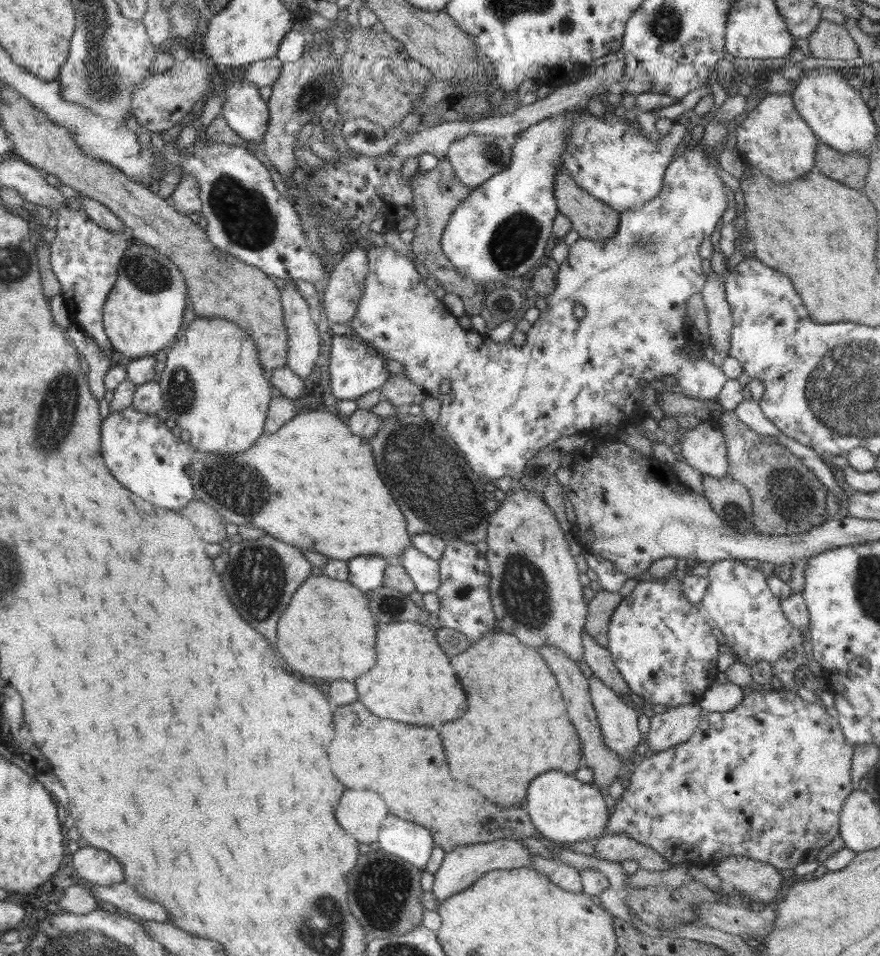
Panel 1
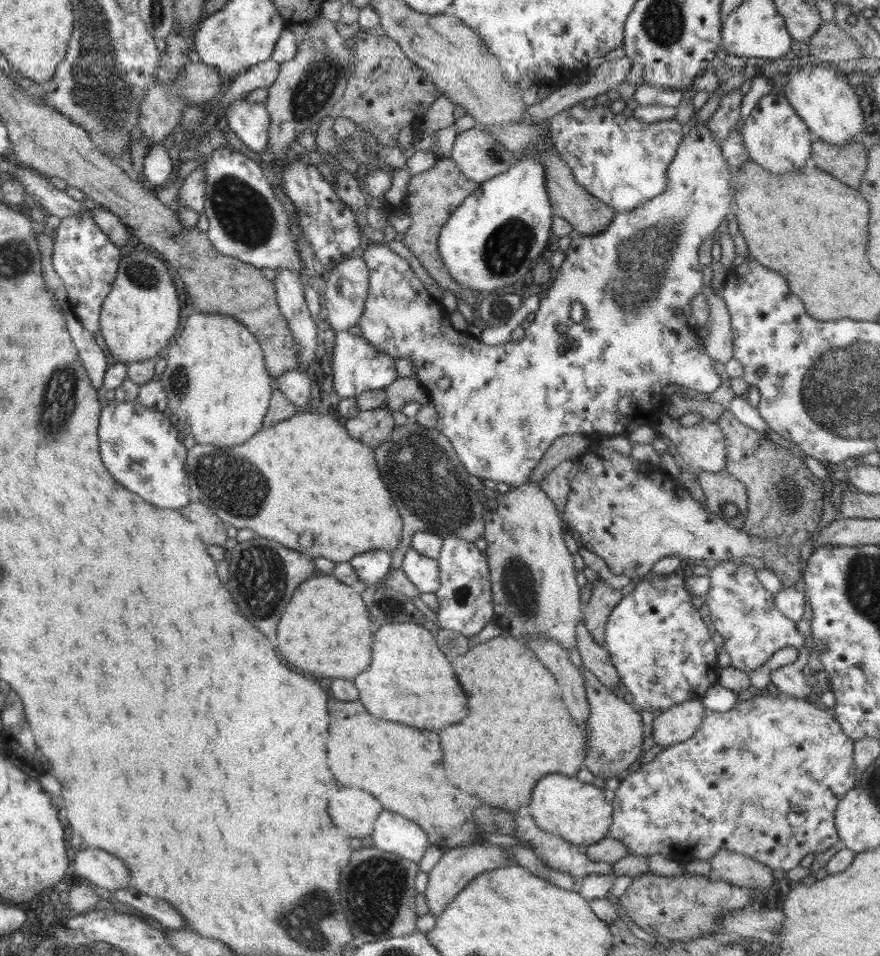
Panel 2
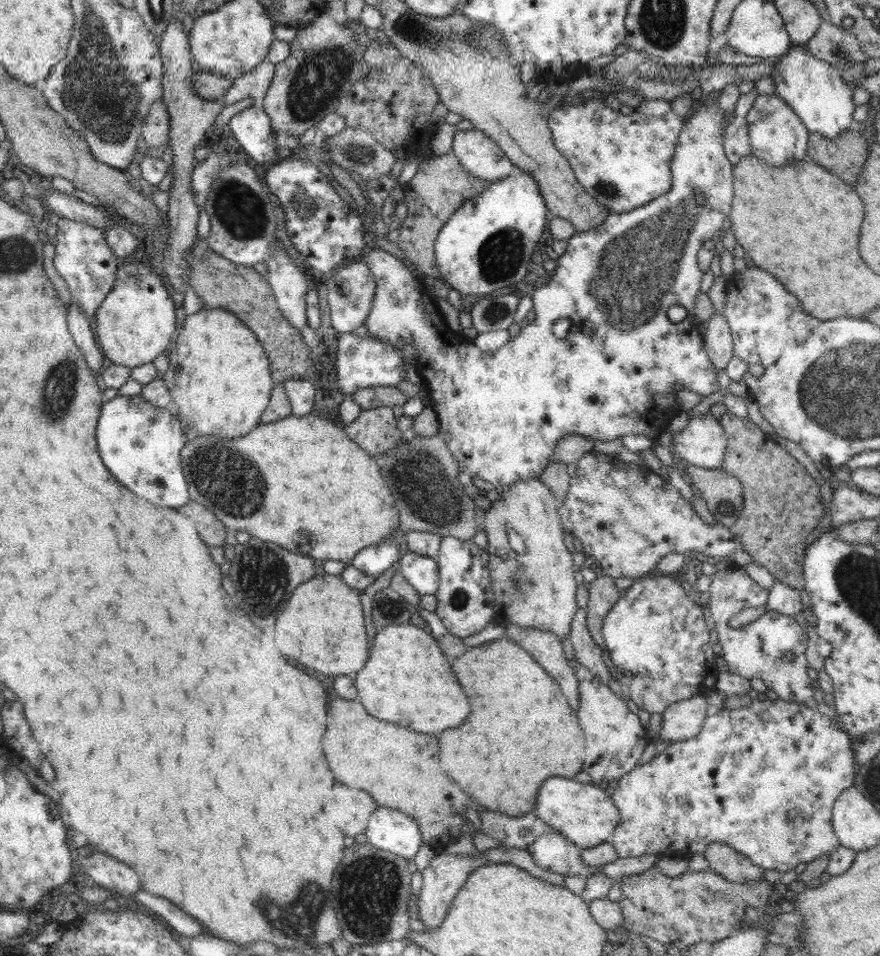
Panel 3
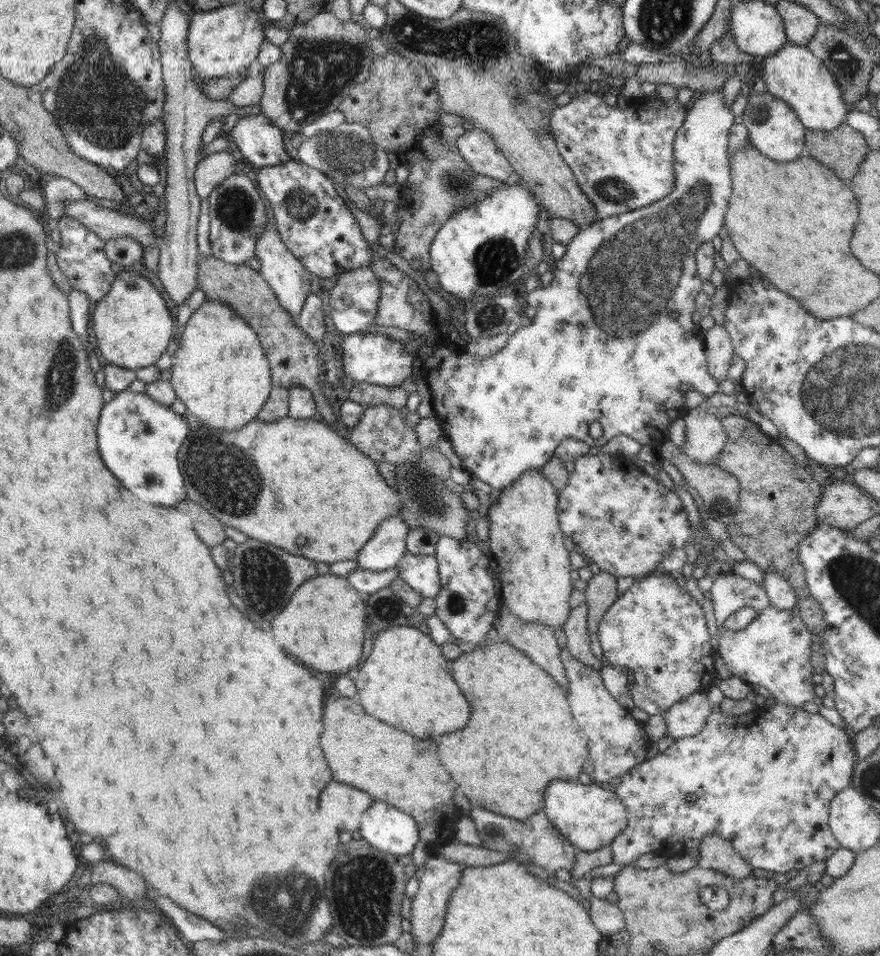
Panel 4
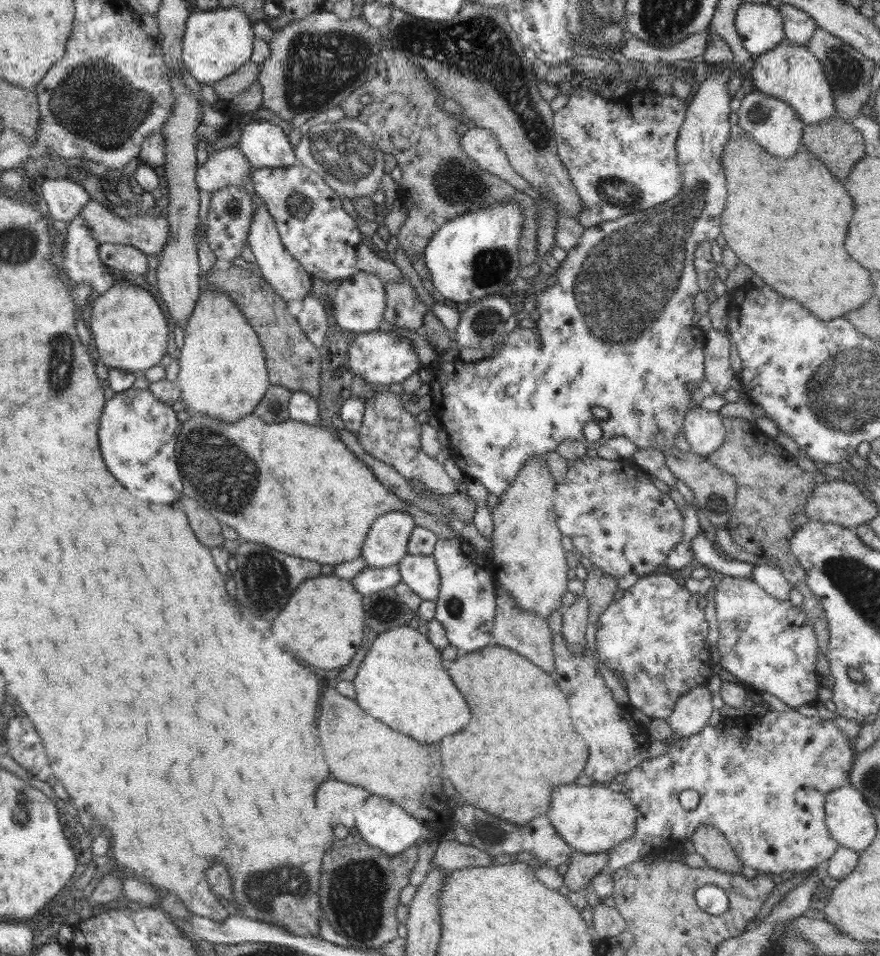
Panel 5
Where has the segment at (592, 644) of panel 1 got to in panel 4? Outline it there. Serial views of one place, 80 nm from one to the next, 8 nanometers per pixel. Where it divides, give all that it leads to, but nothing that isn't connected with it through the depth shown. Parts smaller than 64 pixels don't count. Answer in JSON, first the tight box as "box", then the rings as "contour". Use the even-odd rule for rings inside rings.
{"box":[563,603,604,672],"contour":[[[582,603],[573,608],[567,616],[566,622],[563,624],[567,649],[575,660],[600,672],[604,662],[600,662],[590,650],[587,612],[587,604]]]}

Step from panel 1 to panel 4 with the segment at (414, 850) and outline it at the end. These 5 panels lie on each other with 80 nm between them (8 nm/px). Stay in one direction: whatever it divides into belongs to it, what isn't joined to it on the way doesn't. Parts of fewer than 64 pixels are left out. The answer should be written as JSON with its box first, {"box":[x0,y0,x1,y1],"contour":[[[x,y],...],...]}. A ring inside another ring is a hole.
{"box":[357,799,420,855],"contour":[[[373,799],[363,816],[357,836],[390,855],[412,855],[420,841],[419,828],[412,815]]]}

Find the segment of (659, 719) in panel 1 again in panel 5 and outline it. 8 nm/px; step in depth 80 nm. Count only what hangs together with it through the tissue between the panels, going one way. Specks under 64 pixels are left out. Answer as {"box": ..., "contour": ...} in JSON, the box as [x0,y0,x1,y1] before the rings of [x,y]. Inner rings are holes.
{"box":[666,686,712,739],"contour":[[[699,686],[685,692],[677,701],[672,714],[666,720],[673,732],[674,739],[692,736],[700,732],[712,716],[711,692]]]}

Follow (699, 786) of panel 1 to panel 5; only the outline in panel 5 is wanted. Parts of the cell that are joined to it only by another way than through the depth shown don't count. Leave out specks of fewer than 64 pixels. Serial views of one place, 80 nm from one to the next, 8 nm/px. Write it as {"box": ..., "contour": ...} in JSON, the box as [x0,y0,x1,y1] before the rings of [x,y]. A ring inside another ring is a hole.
{"box":[607,708,856,875],"contour":[[[796,708],[788,709],[784,713],[775,713],[773,710],[766,713],[762,718],[757,718],[748,724],[748,728],[733,727],[731,717],[724,716],[716,726],[707,724],[700,732],[683,738],[673,739],[666,754],[656,756],[652,759],[648,758],[637,764],[632,770],[626,772],[626,779],[622,783],[621,793],[625,794],[634,806],[637,808],[637,819],[634,834],[623,840],[622,844],[609,851],[609,861],[607,870],[616,872],[620,868],[628,867],[636,861],[642,861],[644,857],[653,855],[678,856],[683,849],[684,844],[689,843],[695,831],[695,828],[701,827],[701,824],[709,824],[711,827],[717,828],[730,843],[736,855],[740,858],[743,866],[750,866],[758,870],[758,872],[766,875],[780,875],[783,872],[792,872],[795,875],[807,872],[812,868],[818,868],[821,862],[828,861],[840,846],[837,840],[831,836],[830,831],[825,823],[825,798],[829,792],[835,791],[837,788],[844,787],[849,782],[849,772],[856,755],[856,751],[852,746],[852,739],[843,733],[834,722],[830,719],[823,719],[818,715],[806,717],[798,713]],[[682,790],[696,790],[700,796],[700,802],[695,809],[687,810],[680,805],[678,796]]]}

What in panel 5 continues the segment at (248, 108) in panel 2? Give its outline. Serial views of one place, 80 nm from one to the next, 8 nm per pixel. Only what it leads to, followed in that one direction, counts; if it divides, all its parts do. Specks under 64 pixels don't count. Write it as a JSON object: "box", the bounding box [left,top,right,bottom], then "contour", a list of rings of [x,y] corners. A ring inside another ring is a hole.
{"box":[237,119,299,168],"contour":[[[252,119],[241,129],[237,146],[254,168],[286,168],[299,164],[288,141],[286,126]]]}

